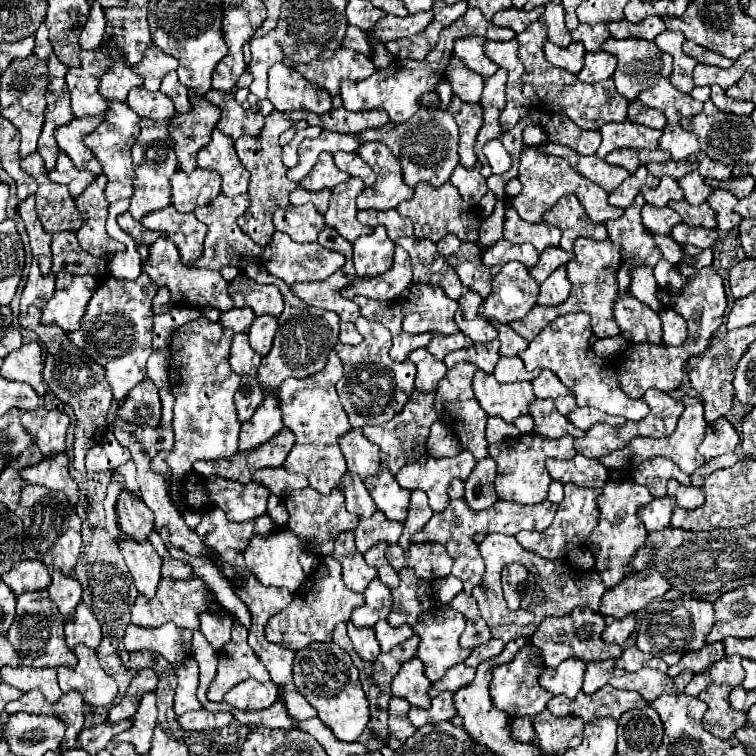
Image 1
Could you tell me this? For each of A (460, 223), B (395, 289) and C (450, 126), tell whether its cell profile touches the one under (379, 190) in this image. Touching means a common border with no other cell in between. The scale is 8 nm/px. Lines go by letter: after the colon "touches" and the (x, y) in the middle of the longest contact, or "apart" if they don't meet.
A: touches (406, 200)
B: apart
C: touches (384, 144)

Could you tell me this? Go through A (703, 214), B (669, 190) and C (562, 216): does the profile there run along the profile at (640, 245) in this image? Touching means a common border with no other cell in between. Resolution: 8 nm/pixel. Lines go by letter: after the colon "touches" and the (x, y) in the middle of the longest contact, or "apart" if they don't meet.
A: apart
B: touches (643, 197)
C: touches (606, 230)

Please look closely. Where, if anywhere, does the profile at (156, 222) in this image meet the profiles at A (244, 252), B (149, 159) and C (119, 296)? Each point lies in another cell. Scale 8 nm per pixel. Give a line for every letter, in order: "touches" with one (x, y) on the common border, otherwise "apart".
A: touches (204, 237)
B: touches (154, 210)
C: apart

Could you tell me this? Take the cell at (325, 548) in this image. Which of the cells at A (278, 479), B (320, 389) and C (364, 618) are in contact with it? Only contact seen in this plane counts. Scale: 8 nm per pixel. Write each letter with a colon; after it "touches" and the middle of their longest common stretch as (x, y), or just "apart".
A: touches (295, 490)
B: touches (321, 492)
C: apart

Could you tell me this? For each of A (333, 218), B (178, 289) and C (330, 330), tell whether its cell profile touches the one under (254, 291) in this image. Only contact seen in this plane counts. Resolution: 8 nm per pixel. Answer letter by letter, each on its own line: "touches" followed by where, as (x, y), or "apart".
A: apart
B: touches (230, 295)
C: touches (269, 284)

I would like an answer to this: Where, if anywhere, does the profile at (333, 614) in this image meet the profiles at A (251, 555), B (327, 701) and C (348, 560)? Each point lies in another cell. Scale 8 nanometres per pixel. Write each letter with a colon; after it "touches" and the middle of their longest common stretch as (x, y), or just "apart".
A: touches (300, 585)
B: touches (312, 643)
C: touches (342, 577)

